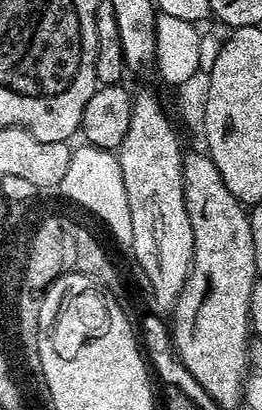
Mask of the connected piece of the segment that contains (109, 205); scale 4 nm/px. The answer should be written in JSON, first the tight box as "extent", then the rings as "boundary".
{"extent":[58,145,133,245],"boundary":[[[90,145],[76,146],[71,152],[69,170],[59,182],[58,190],[79,207],[92,211],[117,242],[130,245],[133,241],[133,221],[129,221],[129,201],[125,197],[125,181],[121,181],[121,165],[112,152]]]}

